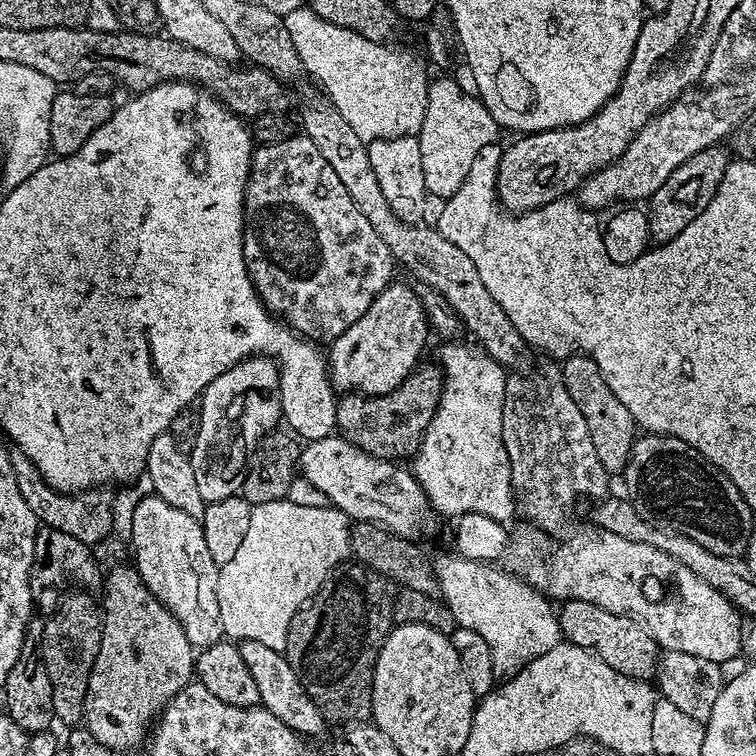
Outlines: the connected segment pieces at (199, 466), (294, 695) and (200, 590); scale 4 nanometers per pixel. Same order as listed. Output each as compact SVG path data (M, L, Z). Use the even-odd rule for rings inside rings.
M259 354L240 361L204 389L198 411L198 441L189 456L198 490L205 505L210 505L239 493L252 452L260 444L261 438L277 429L283 417L279 365L271 357Z
M241 640L238 647L242 654L242 662L246 662L251 676L254 677L254 683L258 686L262 707L270 710L274 718L286 722L286 726L290 726L290 730L301 738L322 735L324 728L326 729L324 715L320 713L318 706L314 706L310 694L306 694L298 674L294 674L294 666L290 666L287 655L252 640Z
M158 495L146 496L134 507L130 544L136 547L134 567L140 580L152 591L154 598L178 618L193 649L221 643L226 636L218 610L221 565L210 558L203 523L197 517L170 506L170 502L162 502Z

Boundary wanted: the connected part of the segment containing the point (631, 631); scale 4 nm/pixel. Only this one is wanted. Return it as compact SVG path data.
M565 600L559 609L560 630L569 644L577 644L599 658L608 667L638 680L651 681L662 655L652 633L631 616L619 616L602 606L594 606L581 600Z

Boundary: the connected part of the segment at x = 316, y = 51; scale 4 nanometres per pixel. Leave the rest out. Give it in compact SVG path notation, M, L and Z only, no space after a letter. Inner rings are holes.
M307 6L299 8L298 10L290 10L290 14L286 14L282 19L286 30L290 34L290 42L294 42L294 50L298 50L298 58L304 64L305 73L311 74L311 72L313 72L313 74L324 83L324 88L328 91L328 93L326 93L327 99L335 106L338 112L342 114L342 118L349 123L350 128L353 130L354 134L358 135L358 138L362 138L364 143L369 143L380 139L416 136L418 134L420 126L424 122L428 100L428 85L430 83L430 75L428 76L426 70L426 68L428 69L427 63L420 54L419 57L412 52L408 52L398 46L399 44L394 45L388 42L374 43L370 39L362 38L360 34L354 34L352 30L346 30L346 28L342 26L334 26L330 22L318 18L318 14L314 14L314 10Z

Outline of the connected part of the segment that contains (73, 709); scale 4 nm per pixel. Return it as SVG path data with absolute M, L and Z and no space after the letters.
M72 590L56 605L55 612L44 620L40 653L50 674L50 690L54 698L53 717L67 726L76 726L84 719L84 703L88 693L90 674L98 658L102 612L84 590Z

